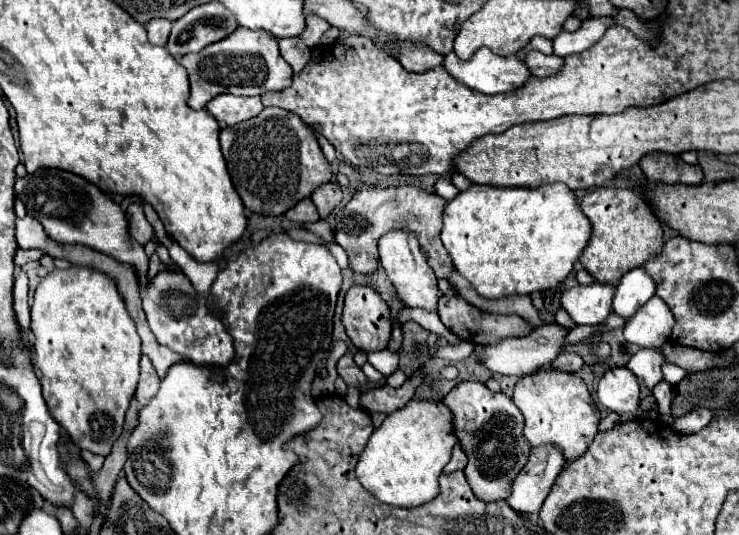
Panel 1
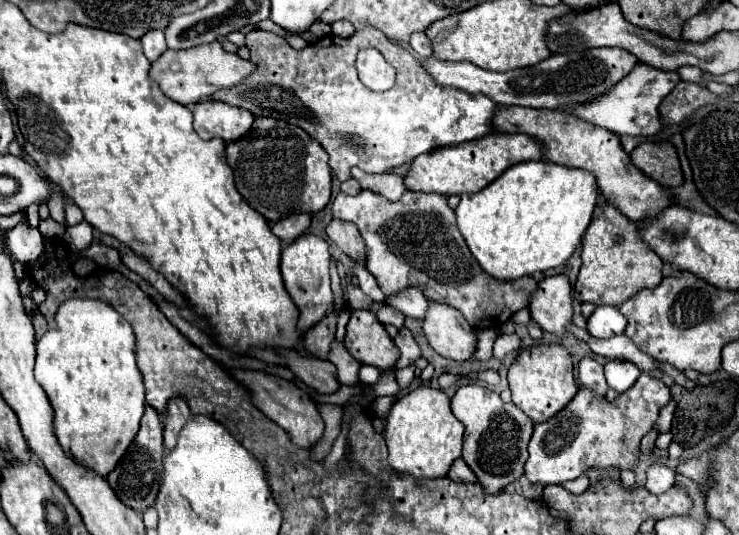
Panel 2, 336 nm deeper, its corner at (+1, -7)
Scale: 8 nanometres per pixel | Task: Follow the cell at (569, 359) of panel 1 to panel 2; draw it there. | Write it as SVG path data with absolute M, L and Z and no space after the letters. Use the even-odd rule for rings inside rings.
M564 274L560 276L550 276L546 280L542 280L534 292L534 296L530 298L530 314L532 318L538 322L538 326L550 334L556 334L558 338L566 336L568 334L568 326L572 324L572 314L574 314L574 308L572 308L572 288L570 288L570 282Z

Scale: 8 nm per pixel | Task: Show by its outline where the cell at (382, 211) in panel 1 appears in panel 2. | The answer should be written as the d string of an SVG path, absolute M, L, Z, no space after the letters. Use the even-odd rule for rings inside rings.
M362 190L356 196L338 192L332 202L332 214L358 226L366 242L366 266L388 296L408 286L420 286L426 298L460 310L472 328L500 328L514 312L530 304L536 288L534 278L500 282L482 272L456 228L454 210L442 194L406 192L394 204L372 190Z

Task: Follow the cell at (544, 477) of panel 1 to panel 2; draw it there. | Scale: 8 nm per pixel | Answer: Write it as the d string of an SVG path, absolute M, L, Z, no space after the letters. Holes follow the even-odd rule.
M640 374L636 384L628 392L620 394L614 400L614 404L580 388L578 396L564 410L560 410L552 420L546 420L546 422L534 426L534 434L528 444L530 456L526 460L526 472L524 472L526 478L530 480L530 484L544 488L550 484L564 484L568 480L576 480L590 466L632 468L636 464L636 458L640 452L642 436L652 428L654 420L658 418L660 408L666 406L668 400L670 400L670 388L662 380L652 378L648 374Z

